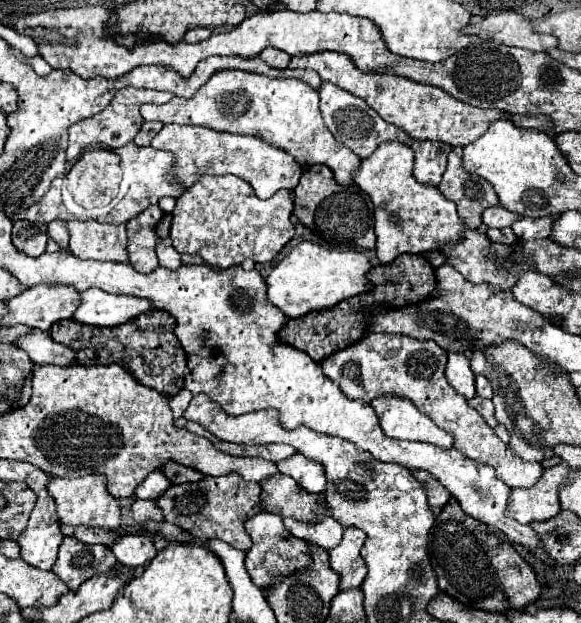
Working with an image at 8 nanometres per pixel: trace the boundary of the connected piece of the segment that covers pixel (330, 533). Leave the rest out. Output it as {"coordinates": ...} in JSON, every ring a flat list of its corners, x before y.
{"coordinates":[[326,508,324,520,318,524,304,524,304,522,294,520,294,518,286,518,284,524,286,524,288,532,294,534,296,538,312,542,324,550,332,550,342,540,342,526,338,526,338,522,332,518,328,508]]}

